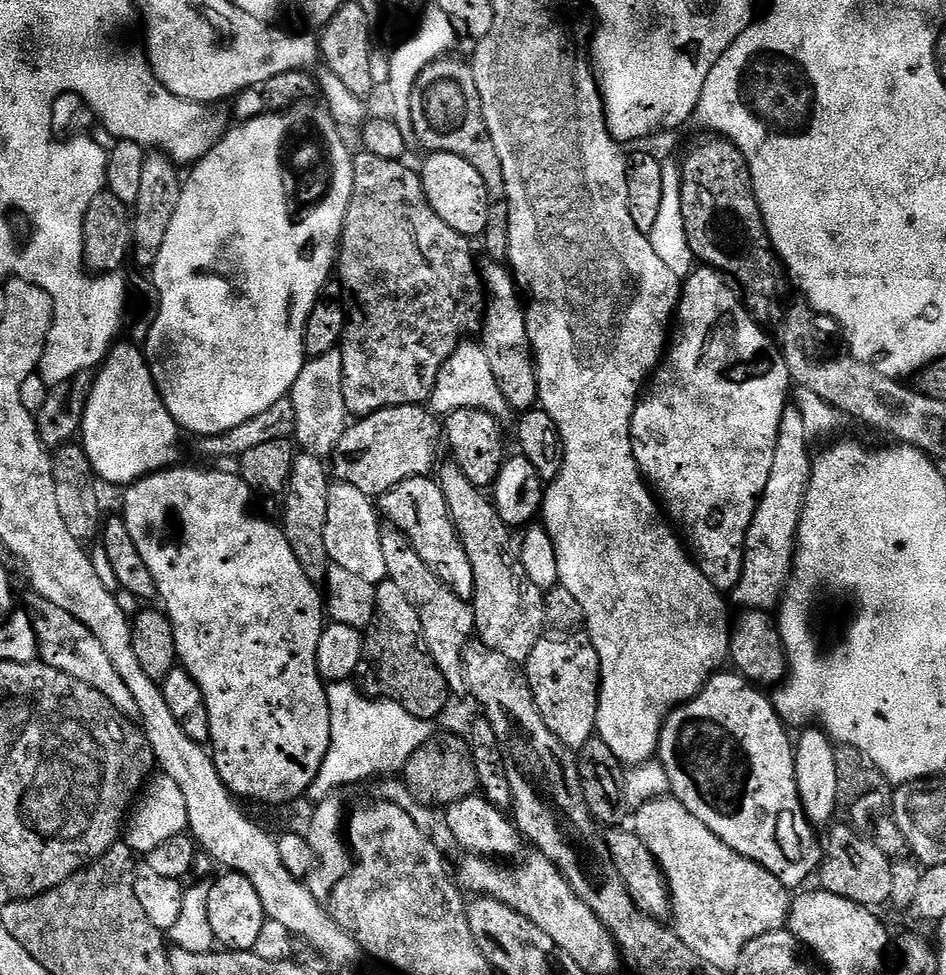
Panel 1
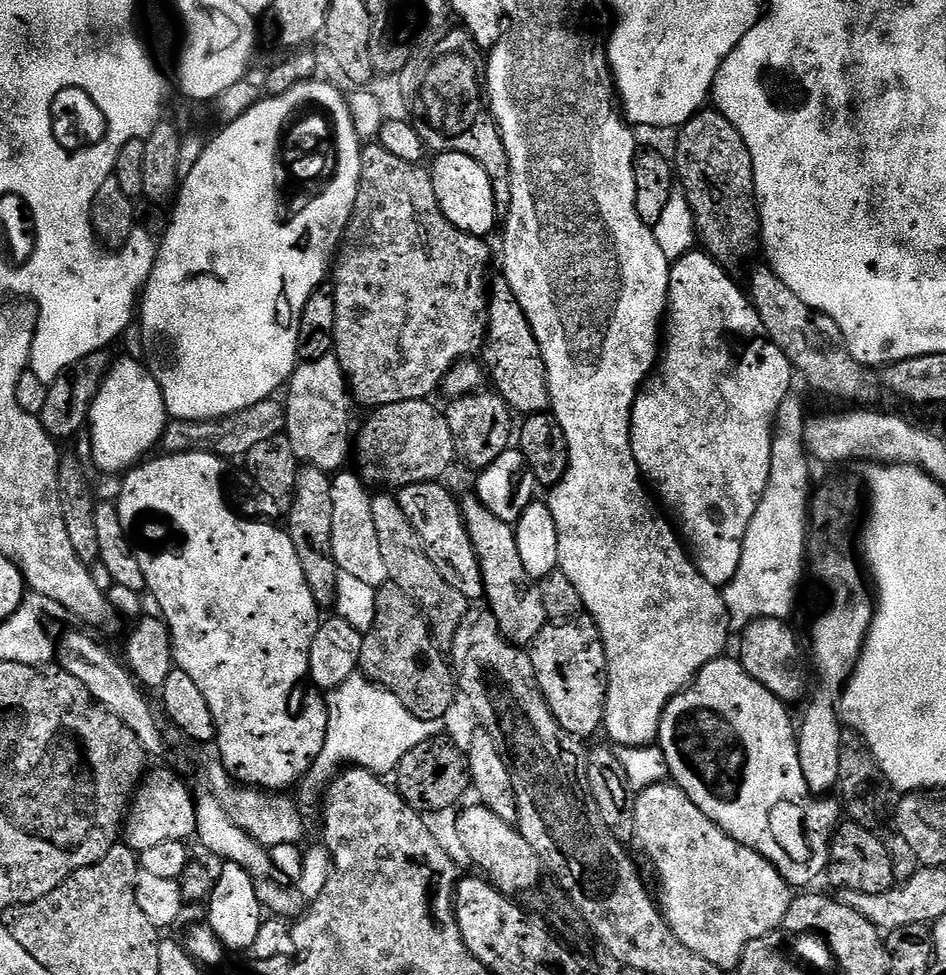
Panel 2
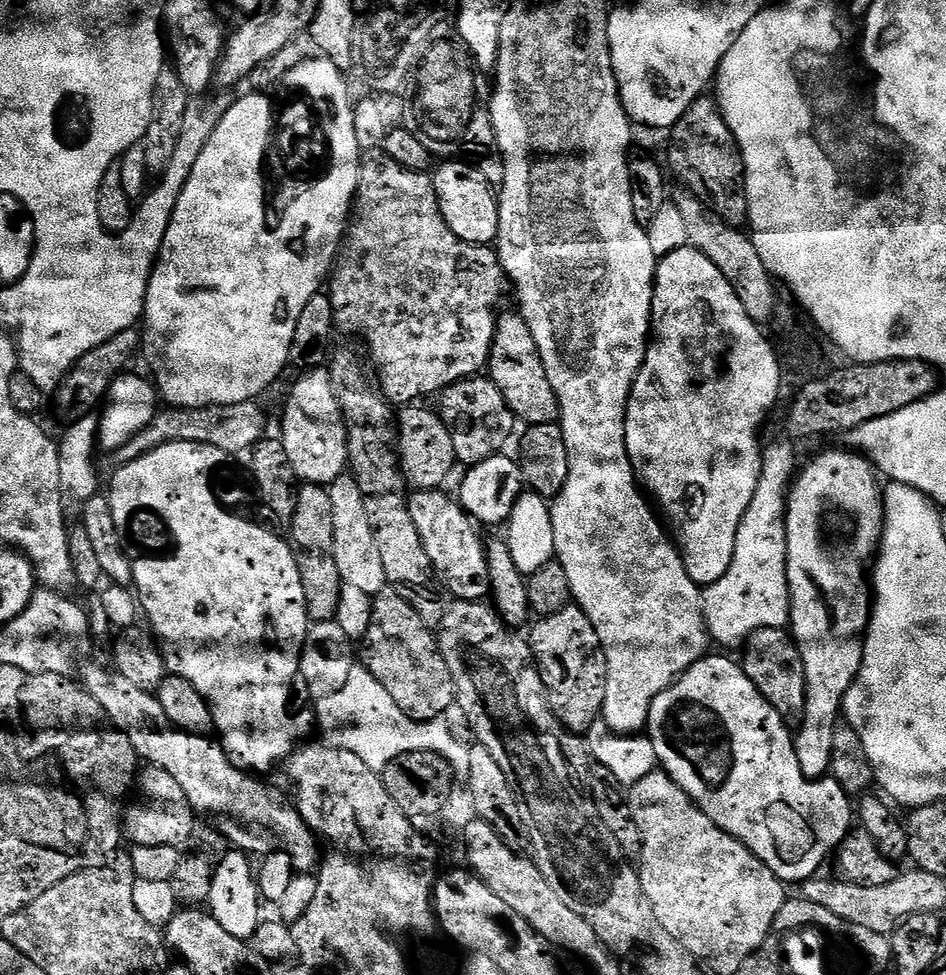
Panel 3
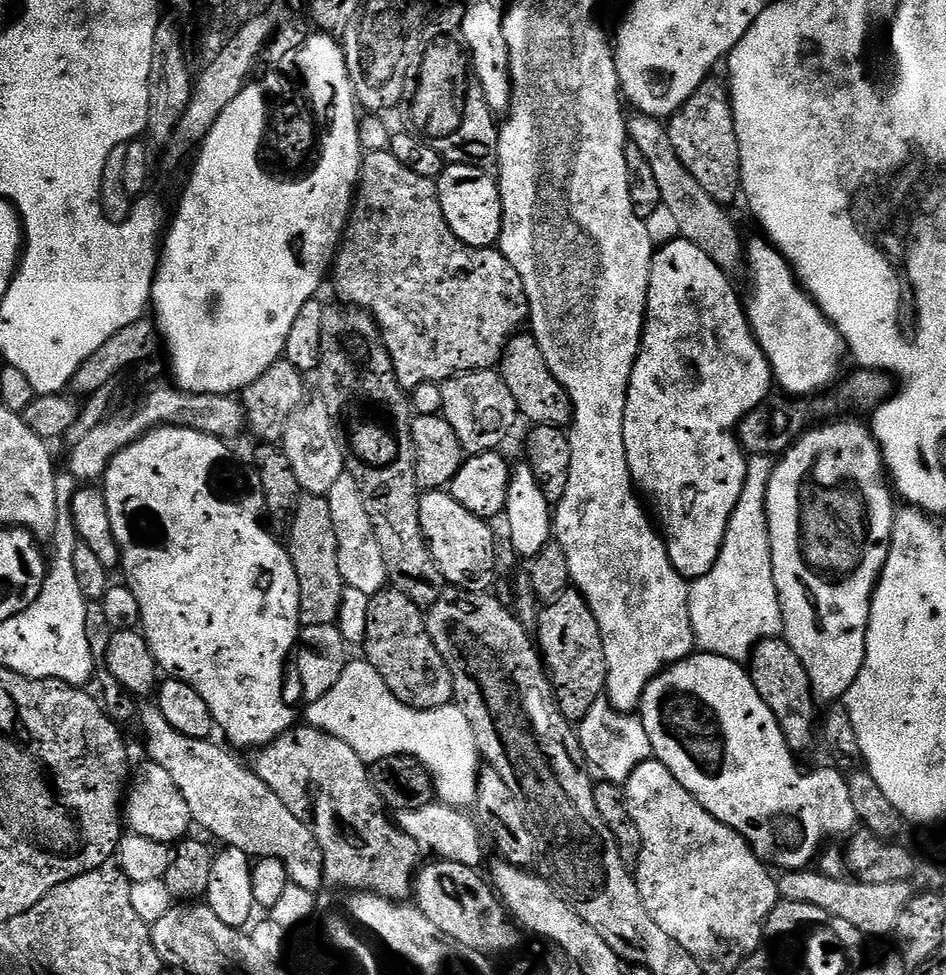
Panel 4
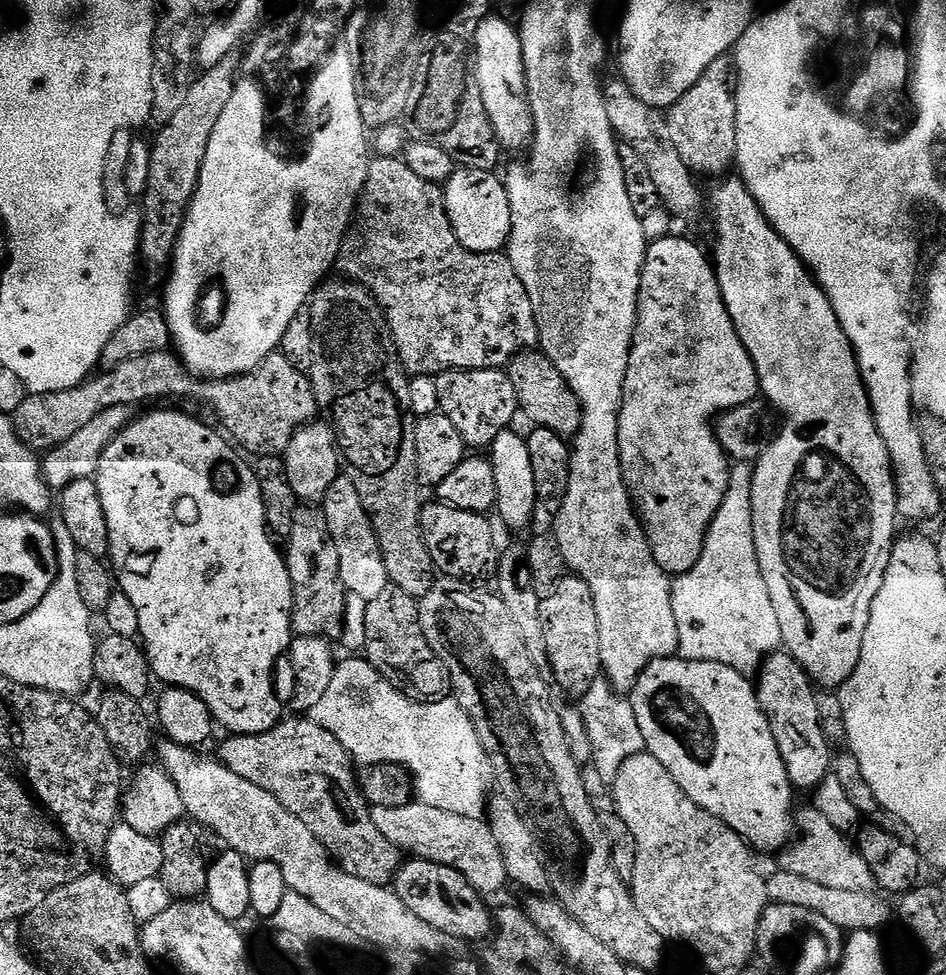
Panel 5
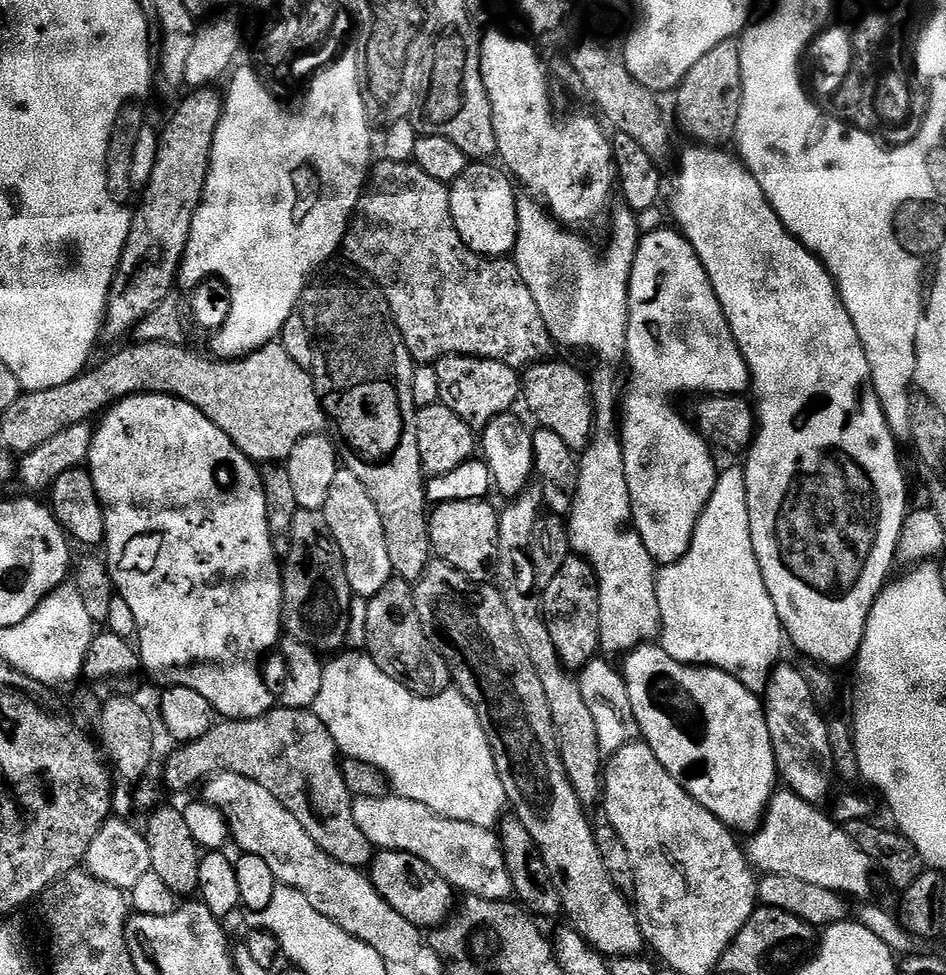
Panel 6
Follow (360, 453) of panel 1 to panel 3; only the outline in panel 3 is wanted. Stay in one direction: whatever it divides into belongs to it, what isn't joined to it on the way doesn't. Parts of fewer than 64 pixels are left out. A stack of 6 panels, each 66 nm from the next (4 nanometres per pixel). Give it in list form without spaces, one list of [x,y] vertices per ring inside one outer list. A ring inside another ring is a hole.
[[[404,406],[398,412],[398,451],[400,471],[404,474],[404,483],[412,490],[440,490],[445,487],[452,467],[458,461],[454,454],[454,442],[450,430],[442,422],[439,411],[424,406]]]

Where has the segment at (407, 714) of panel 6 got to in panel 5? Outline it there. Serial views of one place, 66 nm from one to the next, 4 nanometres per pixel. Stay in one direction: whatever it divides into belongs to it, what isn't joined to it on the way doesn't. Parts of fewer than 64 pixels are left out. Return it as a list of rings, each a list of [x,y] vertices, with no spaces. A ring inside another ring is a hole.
[[[364,658],[341,659],[336,665],[334,678],[330,678],[330,686],[326,694],[314,706],[310,713],[311,719],[318,722],[348,751],[353,761],[361,765],[370,764],[401,764],[414,777],[417,789],[425,788],[432,792],[436,788],[434,803],[438,810],[446,810],[450,814],[462,814],[462,818],[481,819],[488,806],[490,789],[484,785],[484,770],[489,767],[488,757],[480,744],[478,730],[455,699],[441,698],[435,702],[421,702],[403,696],[385,676],[380,675],[377,668],[372,667]]]

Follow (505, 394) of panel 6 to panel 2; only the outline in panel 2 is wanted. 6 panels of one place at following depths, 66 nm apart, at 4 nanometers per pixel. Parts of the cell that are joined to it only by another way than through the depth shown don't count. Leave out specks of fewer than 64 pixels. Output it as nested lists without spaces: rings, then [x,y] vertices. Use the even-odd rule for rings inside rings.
[[[495,390],[469,392],[466,396],[457,396],[447,401],[448,408],[443,409],[450,434],[454,434],[456,450],[461,461],[465,460],[473,470],[490,466],[498,454],[510,447],[514,440],[514,413],[508,403]]]

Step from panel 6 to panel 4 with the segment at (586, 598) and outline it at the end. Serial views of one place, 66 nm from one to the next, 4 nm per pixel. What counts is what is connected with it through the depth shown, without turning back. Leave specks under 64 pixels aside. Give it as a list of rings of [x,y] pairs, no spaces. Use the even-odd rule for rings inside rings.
[[[569,590],[557,600],[545,603],[539,609],[538,619],[535,621],[534,636],[538,641],[540,658],[544,662],[548,681],[552,683],[552,695],[556,698],[560,713],[569,722],[579,722],[595,700],[605,695],[608,687],[602,634],[584,596],[578,591]]]

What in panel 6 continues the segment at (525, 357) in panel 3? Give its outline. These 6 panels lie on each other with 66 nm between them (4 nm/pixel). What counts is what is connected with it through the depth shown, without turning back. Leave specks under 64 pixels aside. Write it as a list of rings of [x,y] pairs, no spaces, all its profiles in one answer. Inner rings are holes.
[[[549,358],[533,364],[522,376],[522,400],[528,403],[532,416],[539,427],[554,430],[566,446],[573,450],[588,447],[596,423],[596,410],[592,402],[592,385],[572,364],[563,364],[557,358]]]

